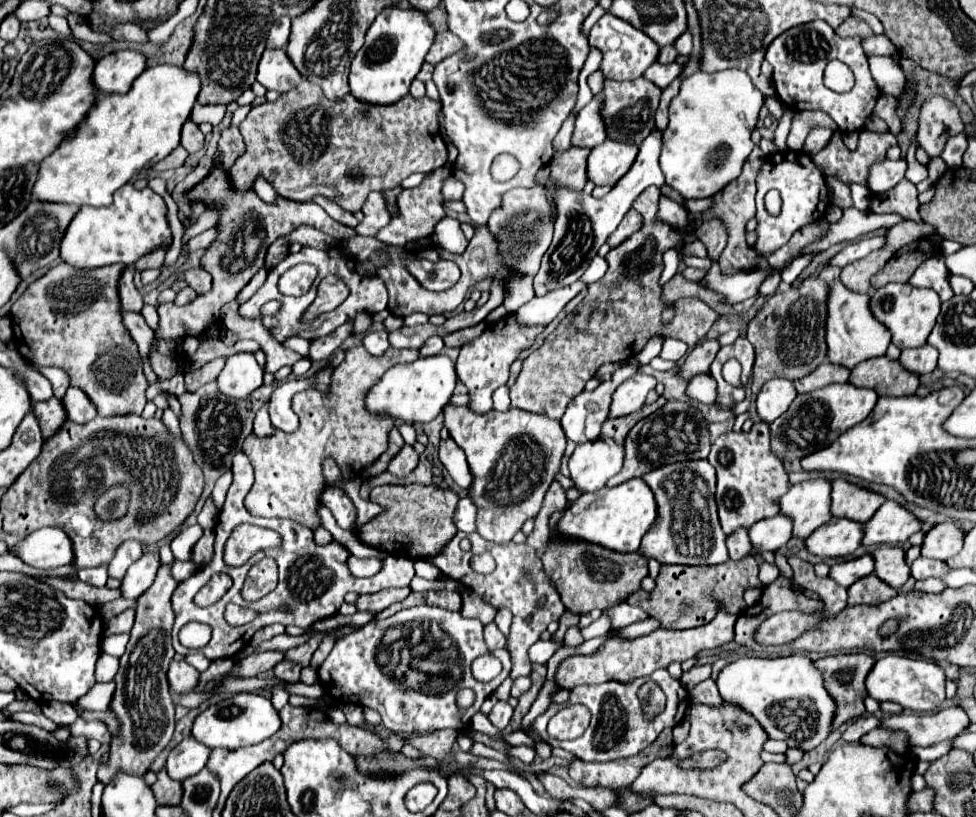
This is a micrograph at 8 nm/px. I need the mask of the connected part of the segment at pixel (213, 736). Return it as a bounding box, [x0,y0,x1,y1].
[192,693,280,749]

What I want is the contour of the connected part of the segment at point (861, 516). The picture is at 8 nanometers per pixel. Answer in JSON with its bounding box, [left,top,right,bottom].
[832,479,886,523]

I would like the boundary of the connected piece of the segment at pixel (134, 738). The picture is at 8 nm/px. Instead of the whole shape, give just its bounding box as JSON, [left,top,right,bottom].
[96,563,178,785]

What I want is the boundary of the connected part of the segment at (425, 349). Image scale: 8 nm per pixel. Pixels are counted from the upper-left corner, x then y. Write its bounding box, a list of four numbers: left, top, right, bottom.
[420,335,444,357]

